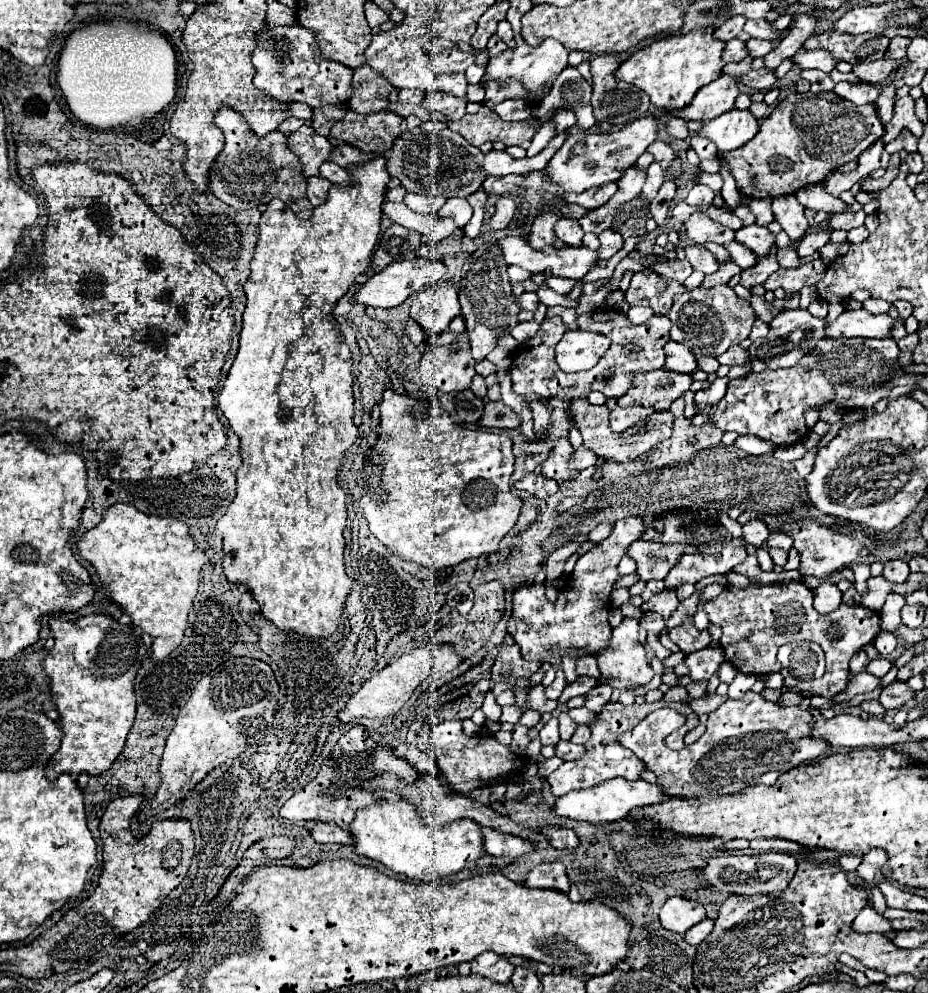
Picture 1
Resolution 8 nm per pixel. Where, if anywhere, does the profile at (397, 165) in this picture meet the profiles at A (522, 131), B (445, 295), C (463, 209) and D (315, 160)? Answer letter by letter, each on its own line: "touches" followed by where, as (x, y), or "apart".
A: touches (463, 137)
B: apart
C: touches (457, 197)
D: apart

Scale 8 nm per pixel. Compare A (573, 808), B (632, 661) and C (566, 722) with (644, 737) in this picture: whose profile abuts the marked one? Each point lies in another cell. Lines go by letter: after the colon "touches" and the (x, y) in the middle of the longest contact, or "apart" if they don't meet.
A: touches (663, 789)
B: apart
C: apart

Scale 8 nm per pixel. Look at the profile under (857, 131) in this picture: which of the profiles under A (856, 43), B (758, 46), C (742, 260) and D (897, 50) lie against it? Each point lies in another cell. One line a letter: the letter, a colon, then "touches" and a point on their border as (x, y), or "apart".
A: apart
B: apart
C: apart
D: apart

